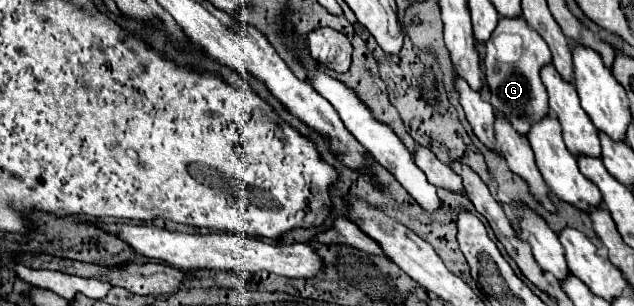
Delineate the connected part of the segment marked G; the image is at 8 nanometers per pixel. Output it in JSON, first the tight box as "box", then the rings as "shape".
{"box":[484,18,552,136],"shape":[[[500,18],[492,36],[498,36],[498,34],[518,34],[522,38],[522,54],[512,64],[498,62],[496,46],[492,44],[492,40],[488,40],[484,66],[486,66],[486,82],[488,82],[488,88],[492,94],[490,104],[494,106],[496,112],[504,114],[504,118],[508,118],[508,122],[512,122],[512,128],[518,130],[518,134],[528,136],[532,122],[540,122],[540,118],[546,118],[550,114],[548,92],[540,80],[540,70],[544,66],[552,64],[552,54],[550,54],[550,48],[544,44],[544,40],[540,38],[540,34],[536,34],[536,30],[532,30],[524,22],[524,18]]]}

